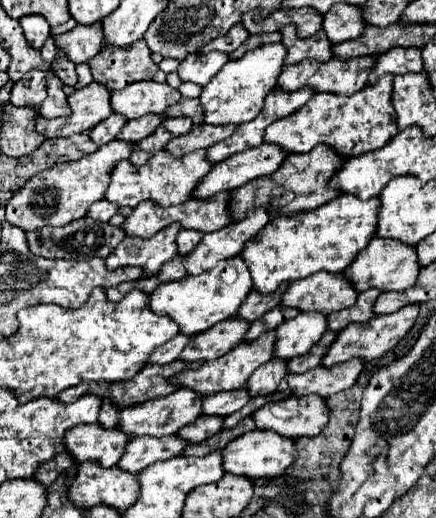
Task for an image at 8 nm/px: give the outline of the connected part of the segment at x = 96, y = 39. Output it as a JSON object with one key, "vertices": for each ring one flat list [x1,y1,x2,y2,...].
{"vertices":[[76,25,72,31,58,35,56,45,66,51,66,57,72,63,86,63,92,59,104,45,102,39,102,25]]}

